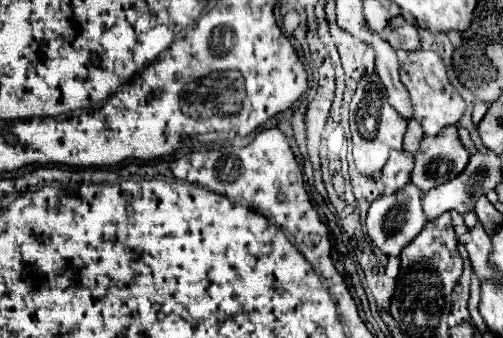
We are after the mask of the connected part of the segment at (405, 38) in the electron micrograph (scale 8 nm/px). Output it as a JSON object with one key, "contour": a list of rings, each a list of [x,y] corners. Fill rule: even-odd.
{"contour":[[[396,16],[388,22],[388,26],[384,28],[384,36],[386,36],[386,42],[394,48],[394,50],[414,50],[418,44],[420,44],[420,38],[418,38],[418,32],[416,32],[416,26],[410,24],[404,16]]]}

